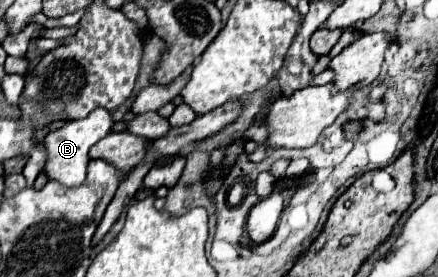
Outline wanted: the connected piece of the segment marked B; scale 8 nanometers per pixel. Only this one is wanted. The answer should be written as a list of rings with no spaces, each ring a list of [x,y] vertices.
[[[95,109],[85,119],[75,119],[75,123],[65,123],[63,127],[51,131],[45,139],[47,143],[47,177],[55,179],[67,187],[79,187],[87,177],[87,163],[91,161],[89,149],[101,141],[113,129],[113,115],[107,109]]]

